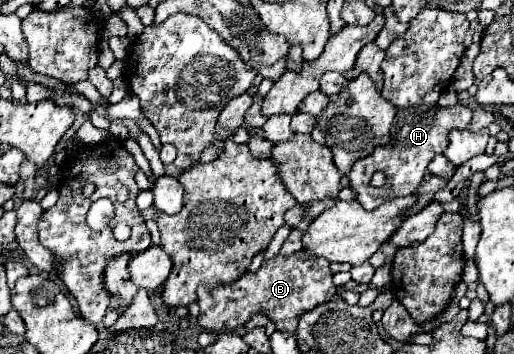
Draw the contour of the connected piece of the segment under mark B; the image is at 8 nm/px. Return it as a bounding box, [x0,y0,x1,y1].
[198,250,336,334]

